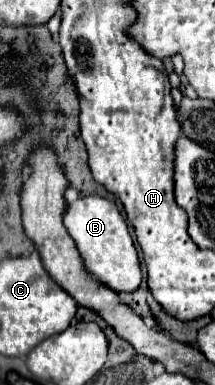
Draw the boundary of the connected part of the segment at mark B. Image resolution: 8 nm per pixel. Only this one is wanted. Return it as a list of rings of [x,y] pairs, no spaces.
[[[88,195],[78,201],[74,201],[66,213],[64,213],[64,225],[74,239],[86,269],[94,273],[104,285],[114,289],[116,293],[130,293],[136,291],[140,285],[140,261],[138,253],[134,247],[134,241],[128,233],[128,227],[114,205],[114,201],[98,197],[98,195]]]

